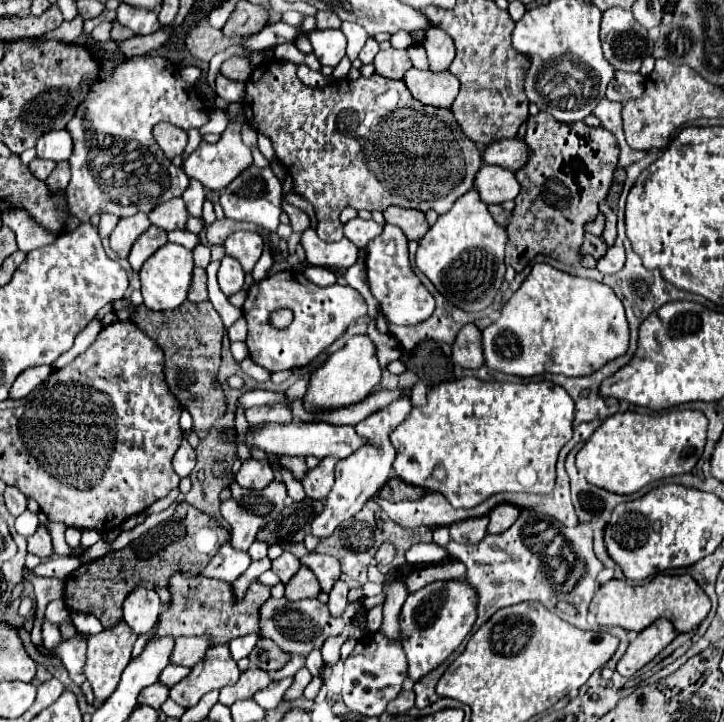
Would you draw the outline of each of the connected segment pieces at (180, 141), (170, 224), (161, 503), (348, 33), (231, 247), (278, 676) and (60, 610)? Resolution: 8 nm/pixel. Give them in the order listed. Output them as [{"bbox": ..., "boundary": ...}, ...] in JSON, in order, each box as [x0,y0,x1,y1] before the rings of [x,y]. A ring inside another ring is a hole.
[{"bbox":[154,122,188,160],"boundary":[[[160,122],[156,128],[154,128],[154,138],[156,142],[162,146],[164,154],[174,160],[178,158],[184,148],[186,148],[186,142],[188,142],[188,136],[186,132],[182,132],[180,128],[172,126],[172,124],[166,124],[166,122]]]},{"bbox":[150,198,188,232],"boundary":[[[174,198],[168,200],[166,204],[160,204],[158,208],[154,208],[150,214],[150,222],[166,232],[170,230],[184,230],[186,228],[186,220],[188,220],[188,212],[186,212],[186,204],[182,202],[182,198]]]},{"bbox":[145,488,180,515],"boundary":[[[179,488],[172,490],[165,498],[157,500],[154,504],[145,510],[145,514],[151,515],[154,513],[159,513],[167,509],[172,503],[176,501],[176,498],[180,494]]]},{"bbox":[342,22,370,60],"boundary":[[[344,22],[344,24],[342,24],[342,32],[344,32],[344,36],[348,38],[346,56],[348,56],[350,60],[356,60],[358,54],[360,54],[360,50],[362,50],[362,46],[366,44],[366,40],[368,40],[370,36],[364,32],[362,26],[352,24],[352,22]]]},{"bbox":[224,232,262,272],"boundary":[[[234,232],[224,242],[226,254],[236,258],[244,272],[252,272],[254,264],[262,256],[262,236],[256,232]]]},{"bbox":[274,656,306,681],"boundary":[[[293,656],[291,660],[281,669],[275,672],[274,681],[281,680],[286,677],[294,676],[301,668],[305,667],[306,657]]]},{"bbox":[46,600,70,624],"boundary":[[[54,600],[54,602],[48,604],[48,608],[46,608],[46,618],[48,618],[50,622],[60,624],[60,622],[66,620],[66,616],[70,616],[70,612],[66,610],[66,606],[64,606],[62,600]]]}]

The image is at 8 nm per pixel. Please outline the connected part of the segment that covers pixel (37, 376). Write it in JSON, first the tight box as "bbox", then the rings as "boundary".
{"bbox":[10,366,52,400],"boundary":[[[34,366],[34,368],[24,370],[24,372],[18,376],[18,380],[14,382],[14,386],[12,386],[12,390],[10,390],[10,398],[18,400],[18,398],[28,396],[38,384],[42,384],[42,382],[48,378],[50,372],[52,372],[52,366]]]}

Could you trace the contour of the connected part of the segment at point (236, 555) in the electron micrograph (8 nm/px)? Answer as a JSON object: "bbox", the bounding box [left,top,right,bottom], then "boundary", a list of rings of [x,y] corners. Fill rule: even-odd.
{"bbox":[200,544,252,582],"boundary":[[[224,544],[200,574],[222,582],[234,582],[250,566],[250,562],[252,560],[246,552],[238,552],[230,544]]]}

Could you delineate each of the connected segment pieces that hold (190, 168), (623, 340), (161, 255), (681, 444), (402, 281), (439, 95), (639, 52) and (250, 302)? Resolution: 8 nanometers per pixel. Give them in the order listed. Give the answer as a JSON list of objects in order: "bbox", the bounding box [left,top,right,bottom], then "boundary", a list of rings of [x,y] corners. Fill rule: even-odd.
[{"bbox":[182,114,252,190],"boundary":[[[242,114],[236,116],[234,120],[230,120],[228,126],[226,126],[226,130],[222,132],[222,136],[220,136],[220,140],[216,144],[208,144],[208,142],[202,140],[200,148],[196,152],[192,152],[188,156],[188,160],[182,162],[184,172],[190,178],[200,180],[208,190],[224,190],[238,174],[242,174],[246,168],[250,168],[252,166],[252,150],[240,138],[242,122],[244,122]]]},{"bbox":[484,264,628,376],"boundary":[[[534,264],[526,282],[512,294],[500,318],[484,332],[484,358],[492,370],[516,376],[554,372],[590,376],[628,350],[628,322],[612,288],[566,274],[550,264]]]},{"bbox":[140,244,194,310],"boundary":[[[164,244],[144,262],[140,270],[144,306],[150,310],[178,308],[188,298],[188,290],[192,284],[192,270],[194,270],[194,258],[190,250],[182,248],[180,244]]]},{"bbox":[576,410,708,494],"boundary":[[[672,410],[658,416],[618,412],[606,418],[582,446],[576,466],[590,484],[614,494],[632,494],[654,480],[690,472],[702,456],[706,426],[708,420],[700,410]]]},{"bbox":[366,224,434,326],"boundary":[[[386,224],[384,232],[374,240],[370,240],[366,268],[368,268],[370,290],[390,324],[406,324],[406,326],[418,324],[434,312],[434,296],[426,290],[426,286],[414,274],[408,260],[408,240],[398,226]]]},{"bbox":[404,68,460,108],"boundary":[[[410,68],[404,76],[404,82],[418,102],[428,106],[438,106],[438,108],[450,108],[460,90],[458,78],[448,70],[422,72],[422,70]]]},{"bbox":[600,8,652,72],"boundary":[[[608,8],[604,12],[600,40],[606,60],[616,70],[638,72],[644,58],[652,54],[652,40],[648,38],[648,30],[638,24],[630,10],[624,8]]]},{"bbox":[242,270,366,372],"boundary":[[[282,270],[256,282],[248,290],[242,312],[248,320],[246,346],[250,358],[268,372],[280,372],[310,364],[322,350],[340,338],[352,322],[356,322],[360,316],[366,316],[366,300],[350,286],[332,284],[320,288],[300,272]],[[278,308],[290,308],[294,312],[292,324],[284,330],[276,330],[268,324],[270,314]]]}]

